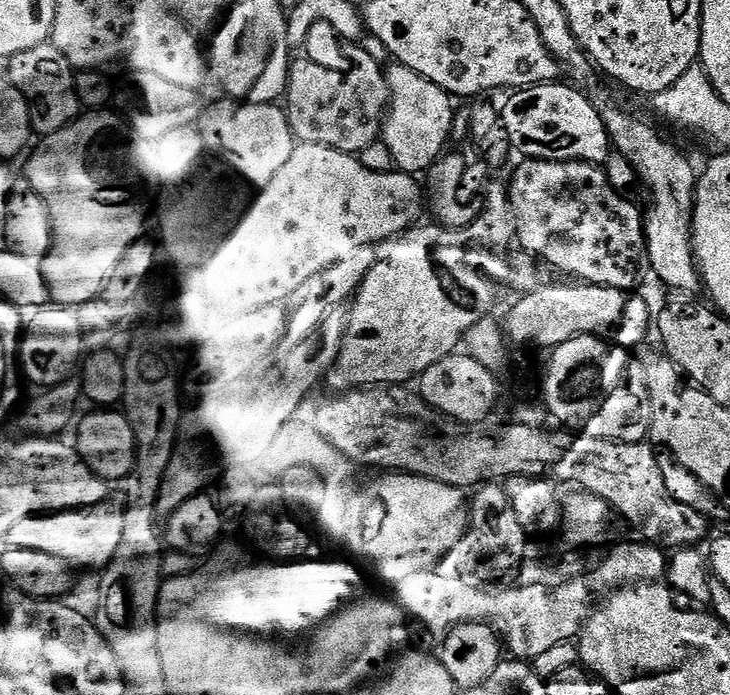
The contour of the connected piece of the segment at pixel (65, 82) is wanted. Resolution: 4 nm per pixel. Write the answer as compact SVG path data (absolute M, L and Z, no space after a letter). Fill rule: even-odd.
M51 43L39 44L34 50L13 56L7 64L11 83L28 99L33 133L40 135L41 132L44 136L63 133L81 115L82 105L76 97L76 72L71 62Z

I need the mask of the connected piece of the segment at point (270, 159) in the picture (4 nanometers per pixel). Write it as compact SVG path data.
M227 98L220 104L208 104L202 117L202 131L204 143L209 149L221 148L224 156L253 184L256 190L265 188L290 162L294 150L298 147L296 133L292 130L292 123L288 120L287 111L275 103L270 104L249 104L247 102L237 102L235 99Z

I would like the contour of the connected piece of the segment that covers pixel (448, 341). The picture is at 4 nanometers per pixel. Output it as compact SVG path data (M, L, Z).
M421 223L419 226L413 226L399 237L400 252L396 252L393 256L385 255L375 266L366 274L366 278L360 283L360 291L354 297L354 305L356 304L356 325L349 327L344 336L344 346L340 350L340 357L336 359L336 363L332 366L332 371L326 377L326 384L333 388L333 393L344 394L349 390L364 390L369 386L404 386L409 382L415 381L430 366L434 366L434 362L438 362L442 358L453 355L457 351L456 348L465 343L468 331L479 322L482 317L489 315L493 311L492 303L496 300L497 285L489 280L483 272L475 267L463 268L460 265L460 252L456 249L456 244L452 241L453 233L445 230L439 223L433 224Z

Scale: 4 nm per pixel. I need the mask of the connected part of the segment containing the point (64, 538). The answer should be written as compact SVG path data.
M112 503L95 504L92 508L74 508L70 512L31 516L18 522L18 526L10 530L7 543L12 548L38 550L38 554L54 554L54 558L62 558L70 566L76 567L77 564L80 568L103 570L112 561L114 554L118 554L124 529L125 509Z

